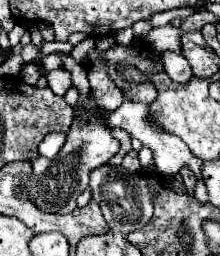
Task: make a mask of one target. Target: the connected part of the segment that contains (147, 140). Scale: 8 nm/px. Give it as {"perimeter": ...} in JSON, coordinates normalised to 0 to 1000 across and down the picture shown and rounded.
{"perimeter":[[[564,395],[545,426],[527,426],[518,441],[491,441],[491,449],[482,449],[482,488],[491,488],[491,496],[545,496],[545,504],[582,512],[600,535],[636,543],[645,566],[691,590],[691,605],[700,605],[700,645],[732,684],[800,684],[818,660],[864,660],[864,668],[891,684],[891,707],[918,707],[927,629],[909,629],[900,613],[882,613],[873,590],[836,566],[836,551],[818,551],[818,535],[791,535],[791,527],[773,527],[773,520],[727,512],[727,496],[709,496],[709,488],[673,465],[673,410]]]}

